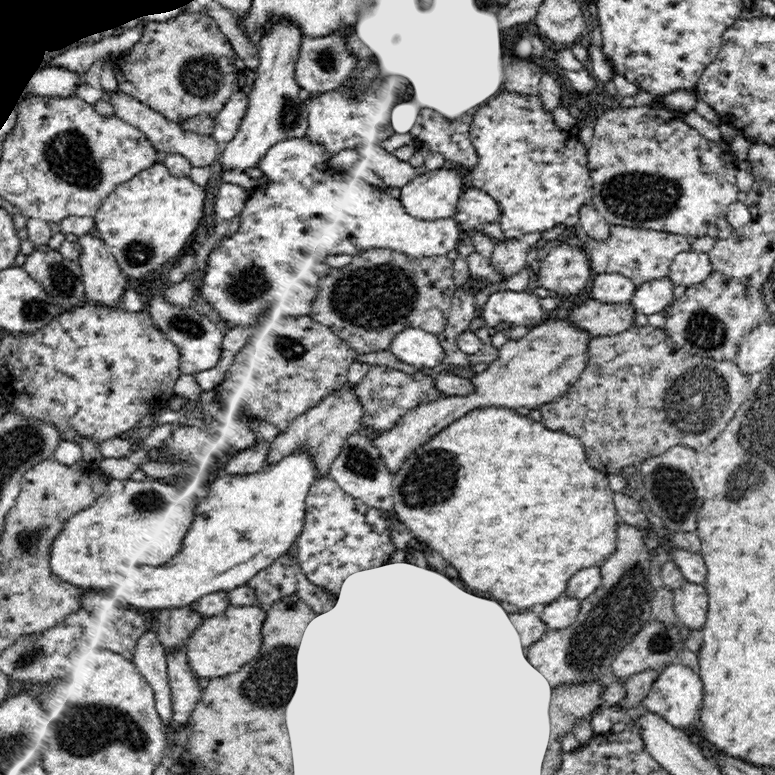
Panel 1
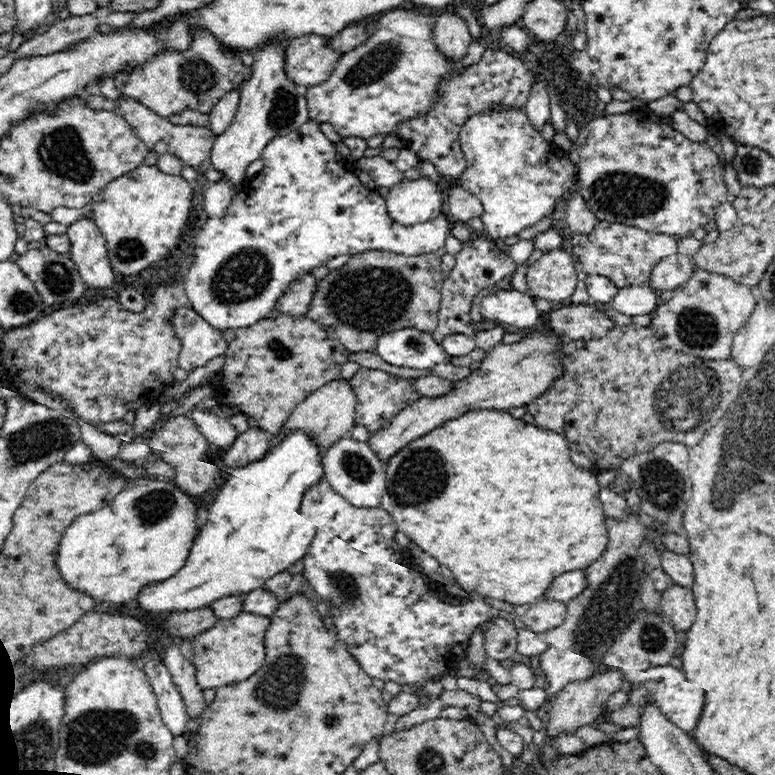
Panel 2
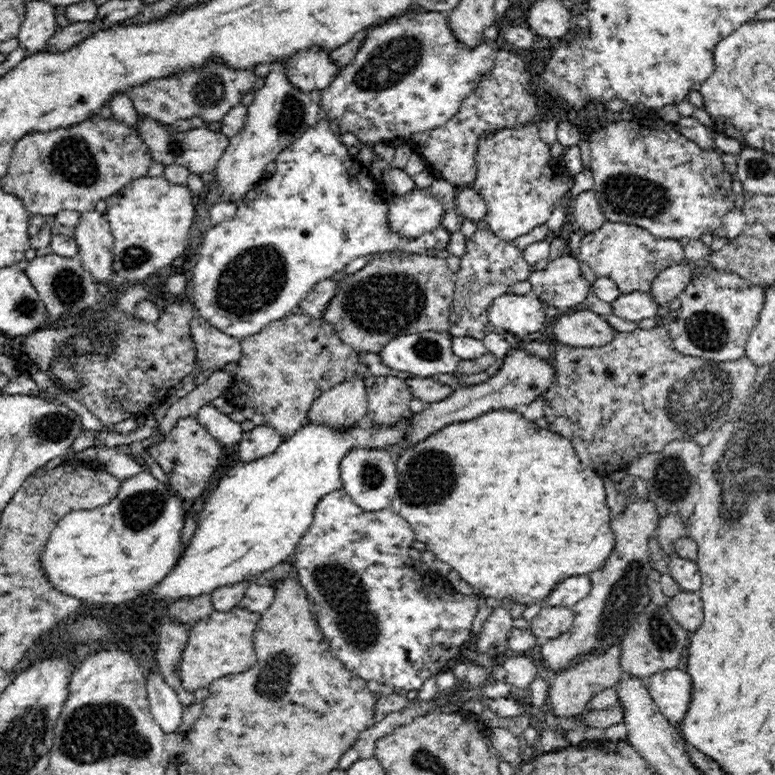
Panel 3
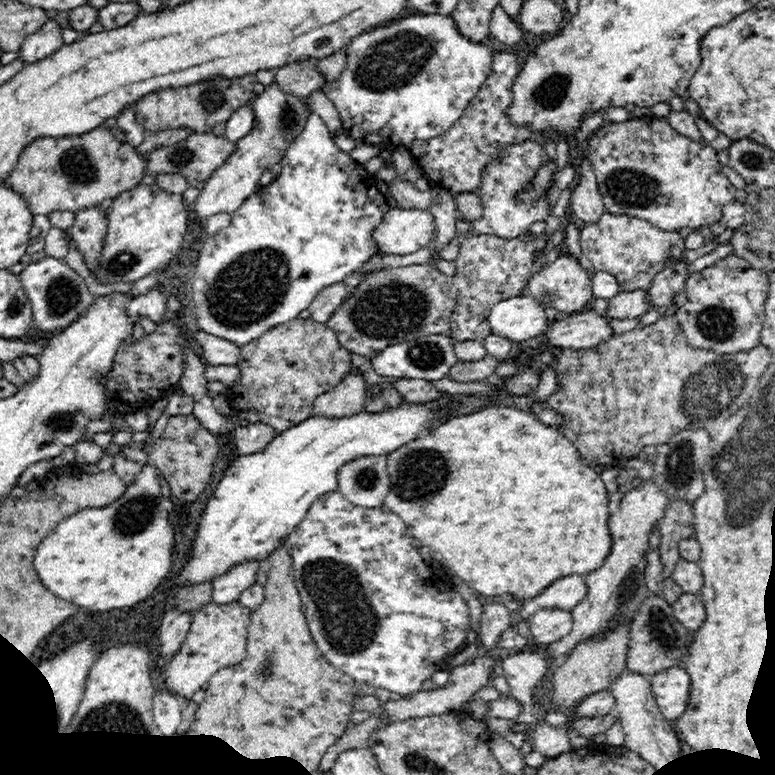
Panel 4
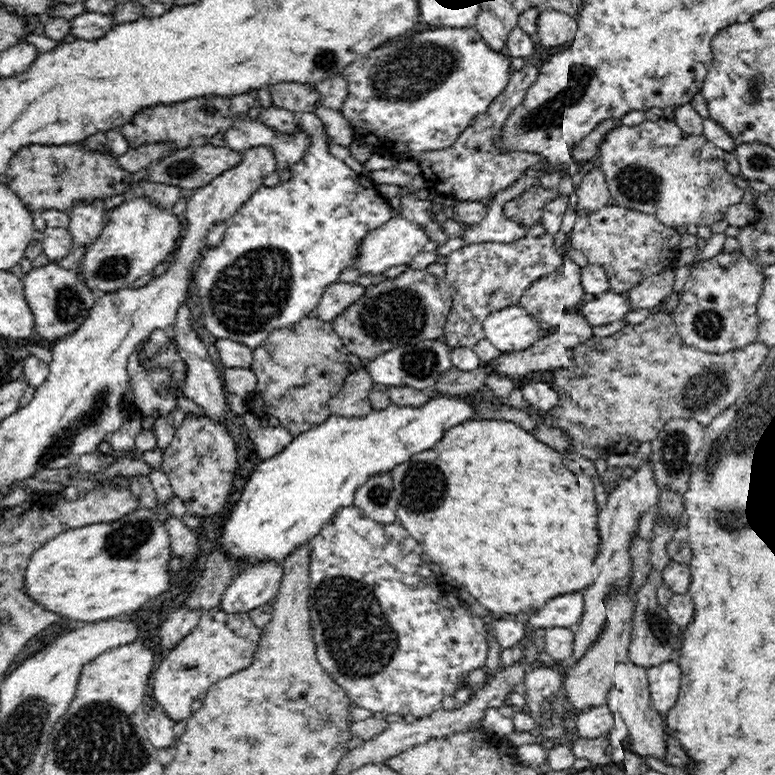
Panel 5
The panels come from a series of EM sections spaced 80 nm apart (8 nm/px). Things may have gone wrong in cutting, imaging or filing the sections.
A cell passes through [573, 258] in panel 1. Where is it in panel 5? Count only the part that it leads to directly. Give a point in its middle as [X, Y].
[553, 299]

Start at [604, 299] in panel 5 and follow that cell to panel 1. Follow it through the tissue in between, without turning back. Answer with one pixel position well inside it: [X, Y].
[653, 297]

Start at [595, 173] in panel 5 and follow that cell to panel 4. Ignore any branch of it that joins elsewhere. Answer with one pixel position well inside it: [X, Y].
[587, 207]

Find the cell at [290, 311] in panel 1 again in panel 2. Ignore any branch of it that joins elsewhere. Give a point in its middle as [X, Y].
[295, 301]

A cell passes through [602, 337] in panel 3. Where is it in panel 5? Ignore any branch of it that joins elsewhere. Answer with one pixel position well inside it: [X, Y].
[568, 330]

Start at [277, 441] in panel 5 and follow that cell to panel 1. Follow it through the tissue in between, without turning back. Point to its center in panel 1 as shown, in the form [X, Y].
[250, 461]

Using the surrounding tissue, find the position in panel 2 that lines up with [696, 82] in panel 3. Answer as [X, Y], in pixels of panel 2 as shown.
[687, 78]

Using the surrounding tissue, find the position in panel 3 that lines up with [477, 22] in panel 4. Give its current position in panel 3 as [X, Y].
[480, 19]

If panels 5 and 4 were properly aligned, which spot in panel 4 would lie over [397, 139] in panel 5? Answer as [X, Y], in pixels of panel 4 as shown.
[389, 127]

